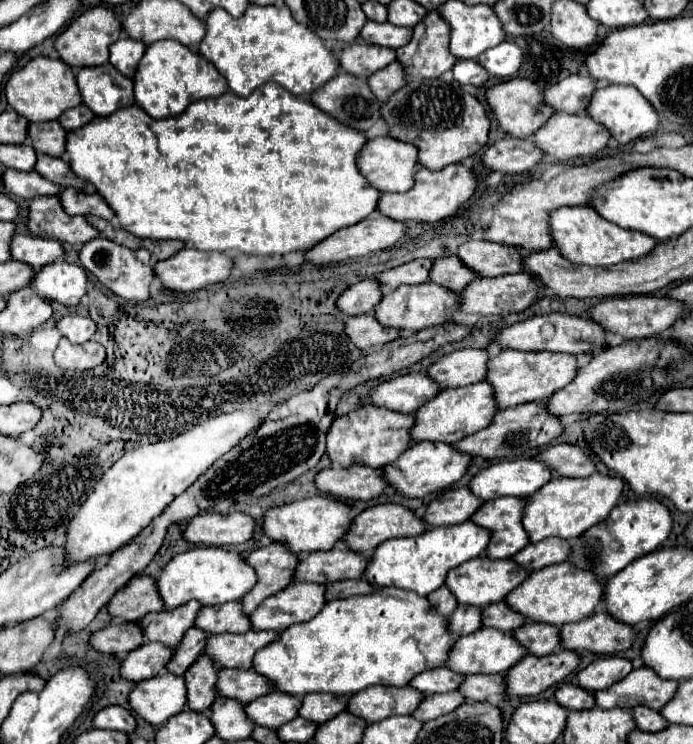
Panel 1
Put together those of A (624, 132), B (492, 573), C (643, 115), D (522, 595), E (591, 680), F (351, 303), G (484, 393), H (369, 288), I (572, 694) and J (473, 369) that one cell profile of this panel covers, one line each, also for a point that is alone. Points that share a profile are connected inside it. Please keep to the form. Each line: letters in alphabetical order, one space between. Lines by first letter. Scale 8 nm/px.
A C
B
D
E
F H
G
I
J

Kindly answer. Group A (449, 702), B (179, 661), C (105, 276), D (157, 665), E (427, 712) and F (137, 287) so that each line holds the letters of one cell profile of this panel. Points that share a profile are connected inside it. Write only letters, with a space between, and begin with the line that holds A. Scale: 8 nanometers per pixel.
A E
B
C F
D

